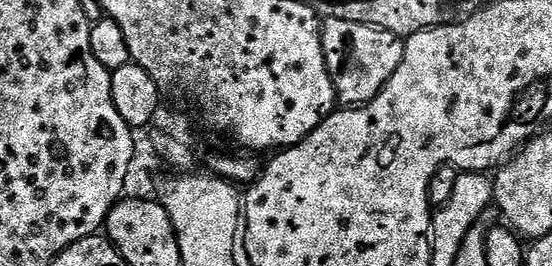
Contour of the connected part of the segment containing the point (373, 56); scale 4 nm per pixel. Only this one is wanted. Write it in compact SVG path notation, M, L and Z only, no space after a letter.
M327 18L322 23L325 64L335 81L335 97L344 107L354 108L373 100L397 72L403 59L404 39L369 24Z

